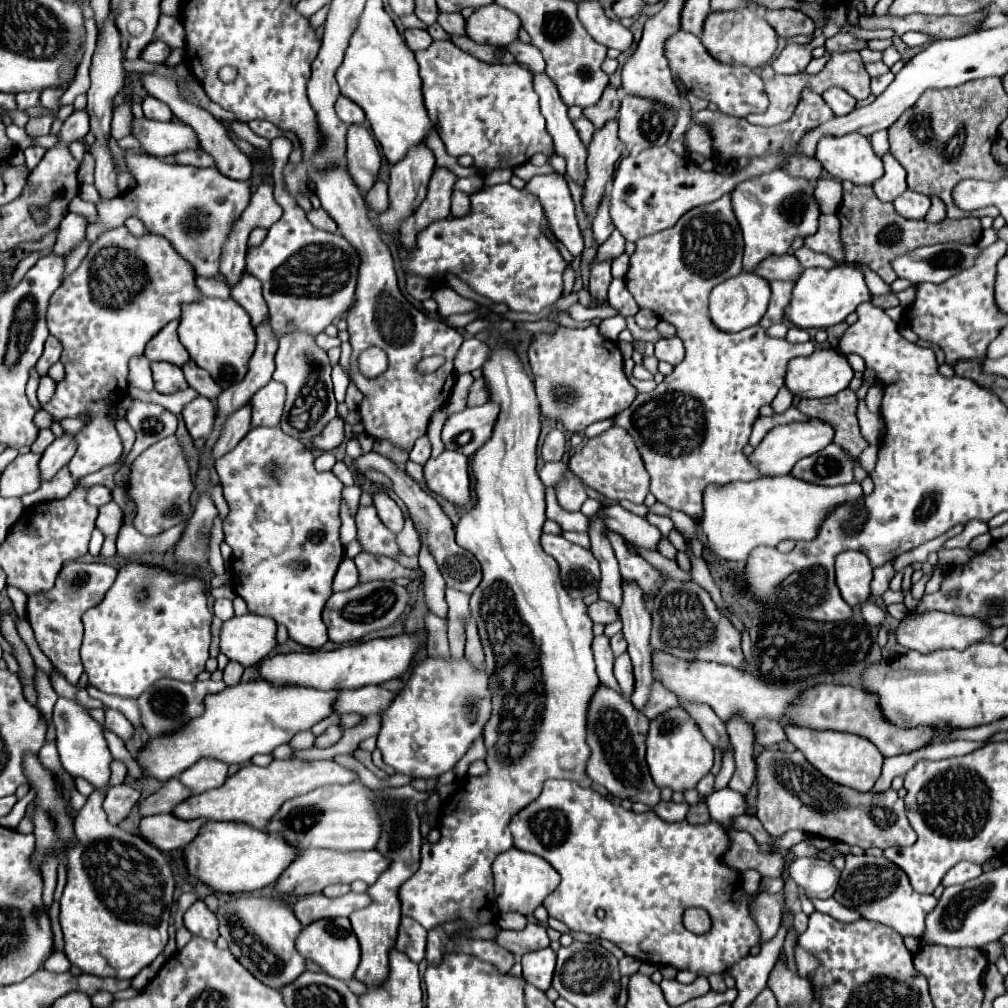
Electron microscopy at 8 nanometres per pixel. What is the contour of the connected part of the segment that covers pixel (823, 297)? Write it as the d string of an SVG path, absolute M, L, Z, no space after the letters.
M842 264L830 270L826 268L806 268L798 282L794 284L792 302L786 308L786 318L798 328L830 328L846 320L848 314L864 302L872 300L872 292L866 286L864 272L858 266Z

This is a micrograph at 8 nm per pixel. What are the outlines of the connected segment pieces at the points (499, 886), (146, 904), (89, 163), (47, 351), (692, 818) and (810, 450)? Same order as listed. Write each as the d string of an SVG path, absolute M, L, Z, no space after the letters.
M518 848L502 852L494 860L492 872L494 872L494 892L500 912L520 912L524 916L532 916L532 912L544 902L544 898L560 882L560 876L546 860L528 852L520 852Z
M94 790L84 808L74 818L74 838L66 850L68 880L60 898L60 926L64 932L64 954L86 974L100 978L112 976L120 980L134 978L142 968L150 966L168 942L168 920L174 902L174 872L170 858L148 844L140 834L128 832L108 822L102 810L104 792Z
M86 150L86 154L84 154L78 180L80 180L80 184L92 184L94 182L94 156L90 154L90 150Z
M48 336L46 340L46 346L44 346L44 354L40 356L38 364L36 364L36 370L40 376L46 376L48 374L48 368L60 360L60 354L62 354L62 344L58 342L58 338L54 336Z
M700 802L700 804L696 804L696 806L692 806L690 808L690 812L688 812L688 818L686 818L690 824L708 824L712 818L710 818L710 814L708 814L708 808L706 808L706 804L704 802Z
M806 420L806 422L790 422L790 424L782 424L772 428L764 440L760 442L760 446L752 452L750 462L764 474L788 474L792 470L792 466L806 458L812 456L816 452L820 452L824 446L828 446L834 438L834 429L828 422L822 420Z

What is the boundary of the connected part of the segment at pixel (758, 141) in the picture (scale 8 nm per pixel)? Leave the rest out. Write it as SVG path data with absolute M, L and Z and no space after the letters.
M804 90L800 94L800 102L796 106L796 112L790 120L776 124L772 128L764 128L764 126L754 126L750 122L746 122L744 118L734 118L734 116L726 116L720 110L700 110L700 112L692 112L692 124L700 124L704 128L708 128L710 136L712 136L712 148L714 148L714 160L738 160L738 158L756 158L756 156L770 156L770 154L778 154L778 152L786 152L786 154L794 154L798 142L802 140L802 136L828 122L834 116L834 112L826 106L826 102L822 102L822 96L816 94L814 90Z

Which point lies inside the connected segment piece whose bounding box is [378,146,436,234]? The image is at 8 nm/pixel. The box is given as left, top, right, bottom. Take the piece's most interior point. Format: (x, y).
(409, 179)

